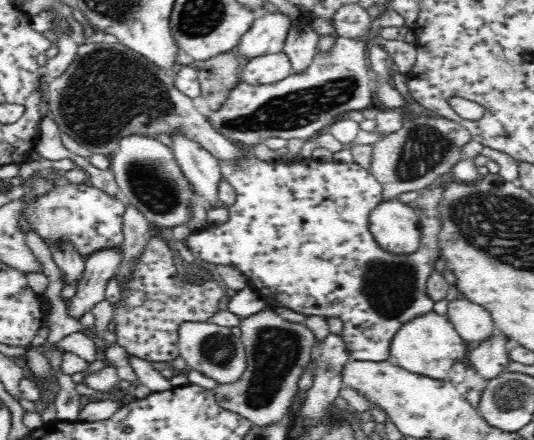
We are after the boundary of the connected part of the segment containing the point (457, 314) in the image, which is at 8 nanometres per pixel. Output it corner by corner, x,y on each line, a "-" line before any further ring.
468,298
454,299
448,303
449,321
456,332
467,344
475,346
486,341
494,333
494,323
491,314
482,304
477,304

